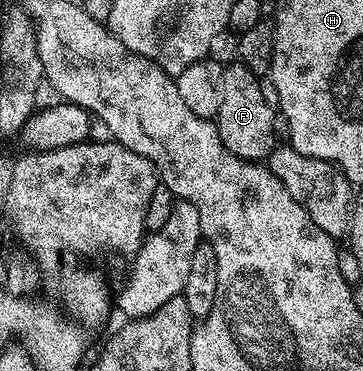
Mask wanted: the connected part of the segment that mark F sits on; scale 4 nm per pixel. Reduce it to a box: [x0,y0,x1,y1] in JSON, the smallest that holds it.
[216,62,276,162]

